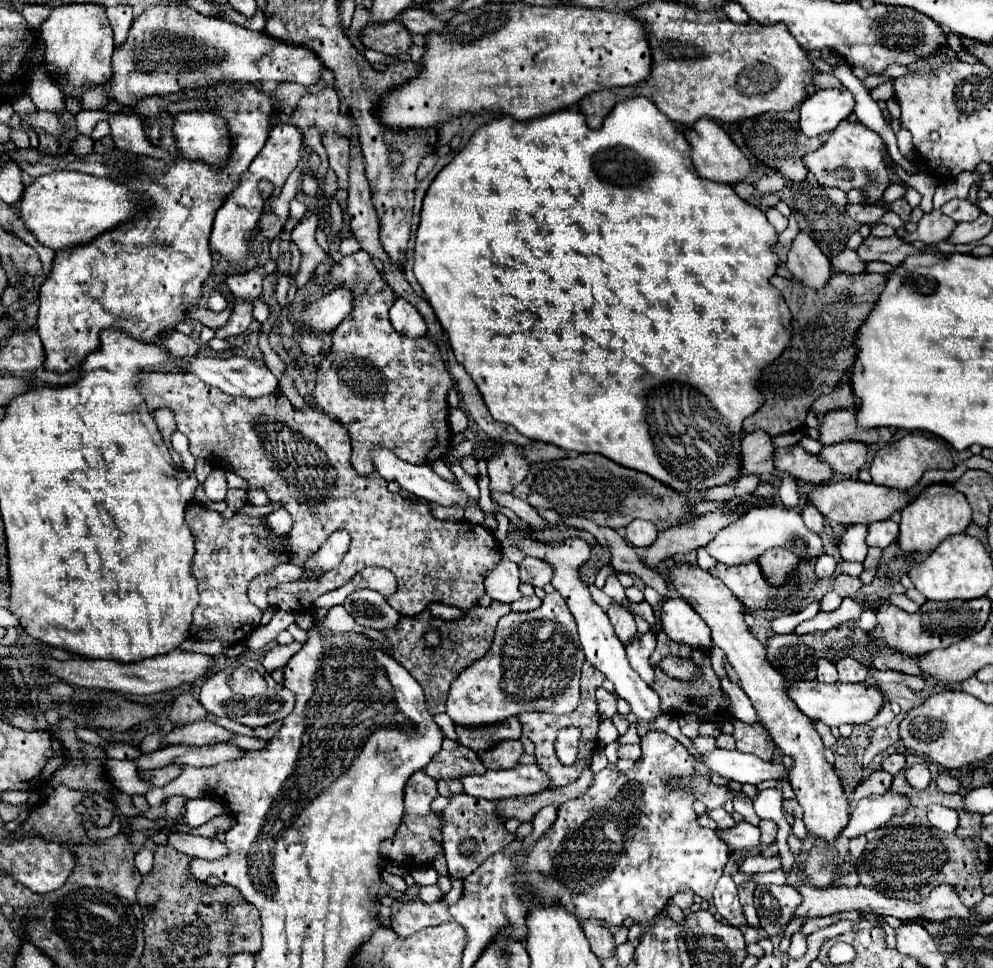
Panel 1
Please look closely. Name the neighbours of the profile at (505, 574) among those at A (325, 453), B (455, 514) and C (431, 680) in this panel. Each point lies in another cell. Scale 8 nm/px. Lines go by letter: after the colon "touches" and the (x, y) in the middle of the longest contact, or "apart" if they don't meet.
A: touches (488, 573)
B: apart
C: touches (502, 602)

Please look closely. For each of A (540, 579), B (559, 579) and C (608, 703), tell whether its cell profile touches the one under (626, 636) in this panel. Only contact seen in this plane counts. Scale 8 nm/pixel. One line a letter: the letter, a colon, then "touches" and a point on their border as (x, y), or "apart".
A: apart
B: touches (614, 629)
C: apart

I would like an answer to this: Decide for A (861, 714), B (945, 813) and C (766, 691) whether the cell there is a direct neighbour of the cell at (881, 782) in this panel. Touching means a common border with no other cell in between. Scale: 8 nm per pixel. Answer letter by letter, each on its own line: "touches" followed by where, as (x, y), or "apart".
A: apart
B: apart
C: touches (848, 804)

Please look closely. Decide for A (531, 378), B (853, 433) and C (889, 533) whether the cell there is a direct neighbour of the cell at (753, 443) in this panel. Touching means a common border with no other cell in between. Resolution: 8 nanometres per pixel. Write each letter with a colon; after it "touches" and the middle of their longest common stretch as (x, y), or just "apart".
A: touches (739, 455)
B: apart
C: apart

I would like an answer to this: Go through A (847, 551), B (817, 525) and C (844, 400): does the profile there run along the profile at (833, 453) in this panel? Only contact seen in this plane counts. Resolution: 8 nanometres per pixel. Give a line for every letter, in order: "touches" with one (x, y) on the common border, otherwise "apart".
A: apart
B: apart
C: apart

